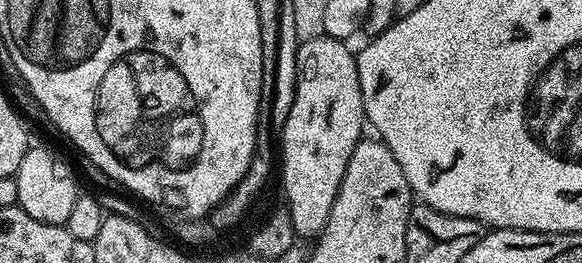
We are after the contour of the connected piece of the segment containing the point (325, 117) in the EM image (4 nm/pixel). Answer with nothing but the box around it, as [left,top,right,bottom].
[280,34,367,238]

